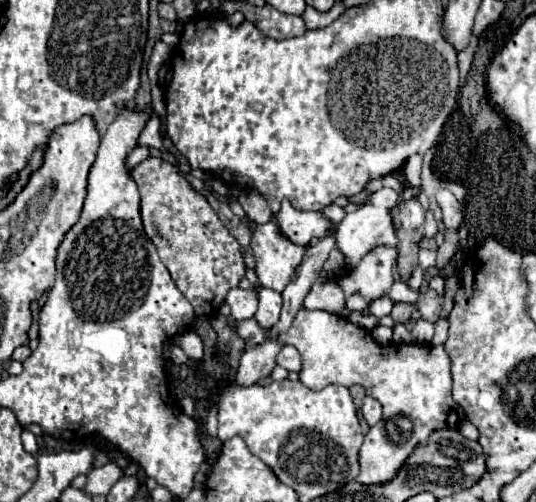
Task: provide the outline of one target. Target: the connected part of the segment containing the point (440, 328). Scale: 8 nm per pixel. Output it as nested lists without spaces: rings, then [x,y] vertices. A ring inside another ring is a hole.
[[[438,318],[438,322],[434,324],[434,338],[432,344],[444,344],[448,340],[448,318]]]

